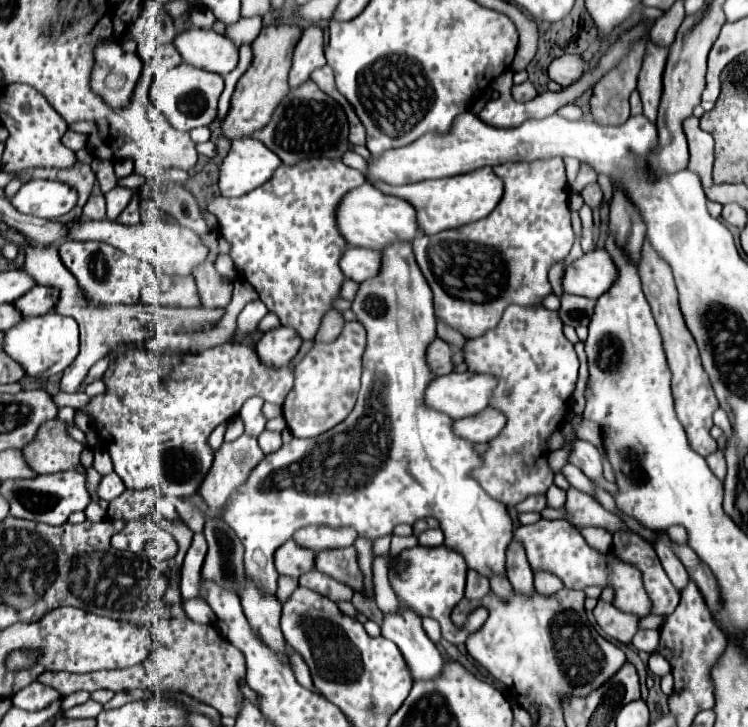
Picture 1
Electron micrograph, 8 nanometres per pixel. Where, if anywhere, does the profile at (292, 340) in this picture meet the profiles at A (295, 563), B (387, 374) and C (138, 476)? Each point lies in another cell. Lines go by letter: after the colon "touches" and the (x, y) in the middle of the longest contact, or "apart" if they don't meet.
A: apart
B: apart
C: touches (266, 364)

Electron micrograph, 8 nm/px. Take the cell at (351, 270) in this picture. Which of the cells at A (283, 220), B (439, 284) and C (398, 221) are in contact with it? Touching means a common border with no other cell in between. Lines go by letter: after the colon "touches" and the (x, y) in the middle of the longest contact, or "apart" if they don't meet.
A: touches (340, 260)
B: apart
C: touches (365, 247)

